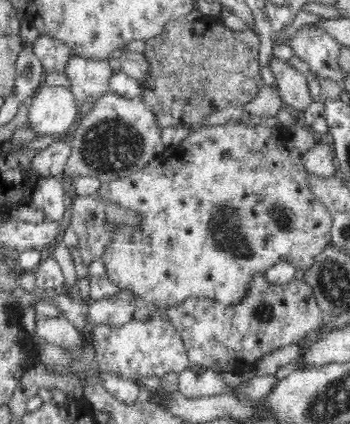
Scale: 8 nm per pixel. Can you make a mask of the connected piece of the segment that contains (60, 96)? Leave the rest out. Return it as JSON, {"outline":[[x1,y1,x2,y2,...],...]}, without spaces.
{"outline":[[47,83,30,99,27,118,40,135,58,135,76,121,77,103,67,87]]}

